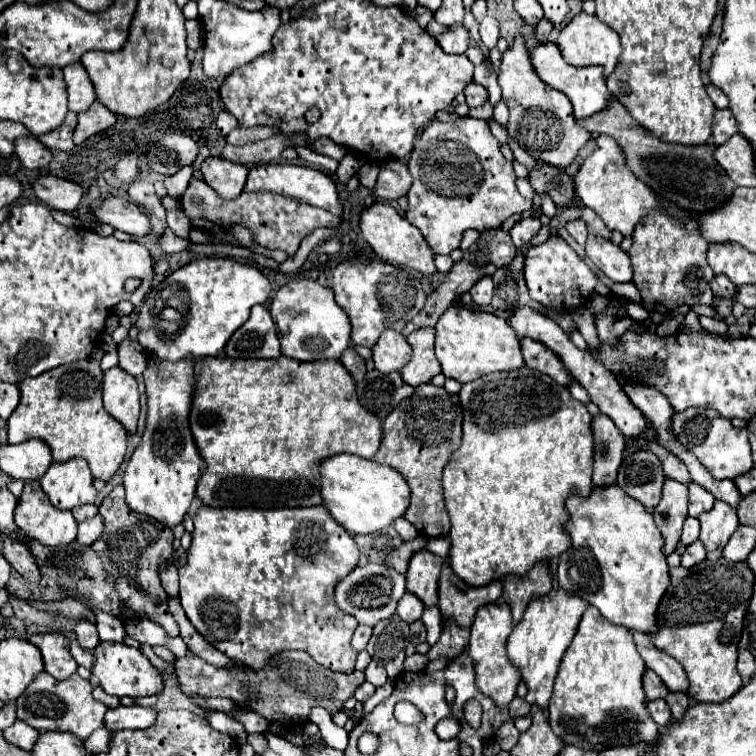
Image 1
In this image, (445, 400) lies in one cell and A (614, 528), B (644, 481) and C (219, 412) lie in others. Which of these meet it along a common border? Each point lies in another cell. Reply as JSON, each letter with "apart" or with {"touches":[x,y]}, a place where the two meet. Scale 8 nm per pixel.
{"A":"apart","B":"apart","C":{"touches":[379,440]}}

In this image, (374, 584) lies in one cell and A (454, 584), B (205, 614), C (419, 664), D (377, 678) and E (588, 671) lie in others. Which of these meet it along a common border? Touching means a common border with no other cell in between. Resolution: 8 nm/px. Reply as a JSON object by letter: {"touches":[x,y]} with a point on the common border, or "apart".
{"A":"apart","B":{"touches":[335,602]},"C":"apart","D":"apart","E":"apart"}

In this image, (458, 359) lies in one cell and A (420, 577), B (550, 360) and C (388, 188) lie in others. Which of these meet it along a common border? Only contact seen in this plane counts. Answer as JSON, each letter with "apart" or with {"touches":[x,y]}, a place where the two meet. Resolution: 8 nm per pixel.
{"A":"apart","B":{"touches":[521,351]},"C":"apart"}

